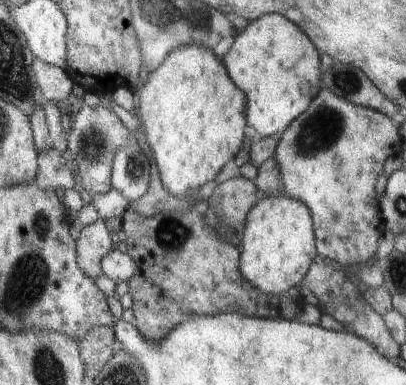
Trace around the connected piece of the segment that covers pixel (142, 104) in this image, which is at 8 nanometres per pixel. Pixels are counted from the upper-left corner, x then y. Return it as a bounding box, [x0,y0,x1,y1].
[137,45,245,198]

